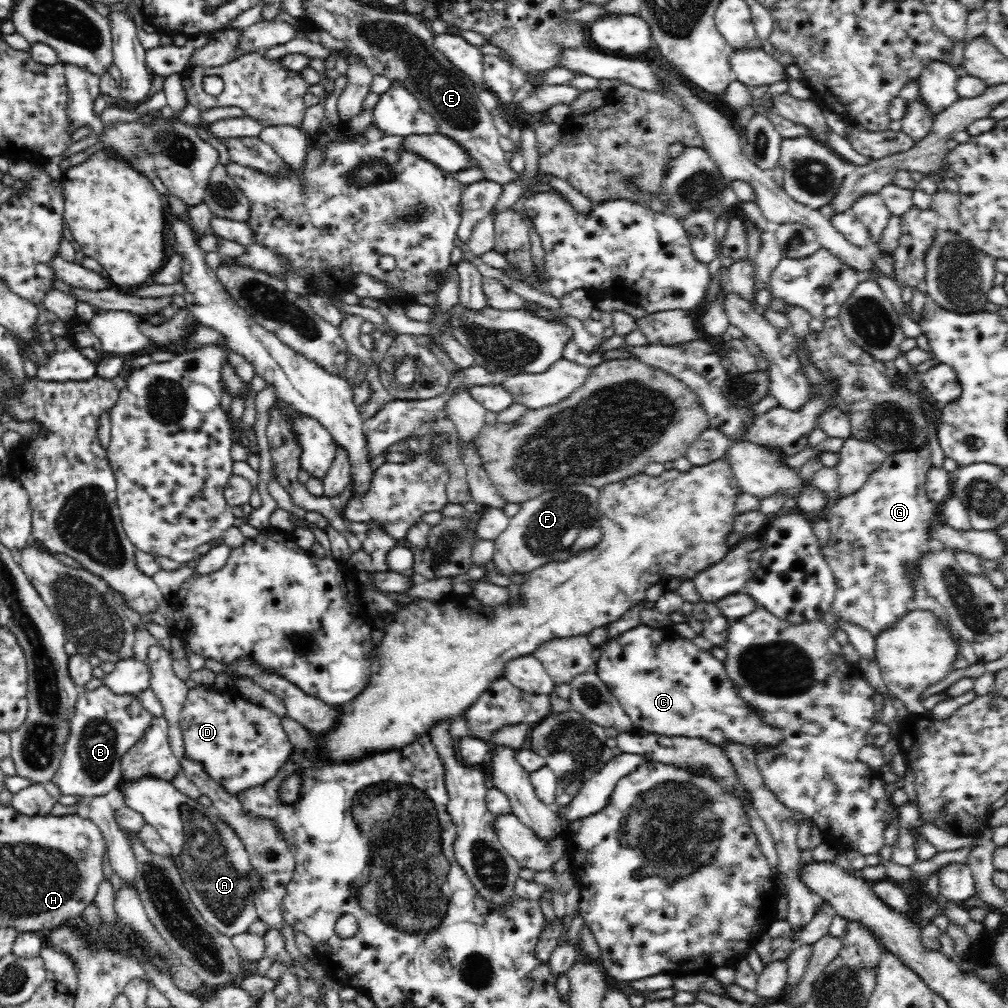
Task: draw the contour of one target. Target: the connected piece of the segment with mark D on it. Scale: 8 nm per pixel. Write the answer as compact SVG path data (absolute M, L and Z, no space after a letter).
M206 688L189 689L179 723L184 738L186 759L202 764L206 775L233 796L274 779L274 776L278 776L278 770L282 770L282 766L288 762L294 751L281 725L281 718L270 709L240 696L233 689L222 691Z

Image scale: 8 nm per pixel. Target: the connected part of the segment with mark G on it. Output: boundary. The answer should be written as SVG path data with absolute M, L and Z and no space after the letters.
M928 445L904 452L893 452L887 455L880 468L871 474L862 488L854 494L842 497L834 505L826 506L824 517L830 525L830 540L822 547L822 556L836 579L834 600L830 604L829 612L838 620L865 628L874 637L908 612L906 603L913 602L914 587L906 579L906 566L919 573L918 559L932 552L927 530L940 513L941 505L932 502L924 488L926 475L932 467Z

